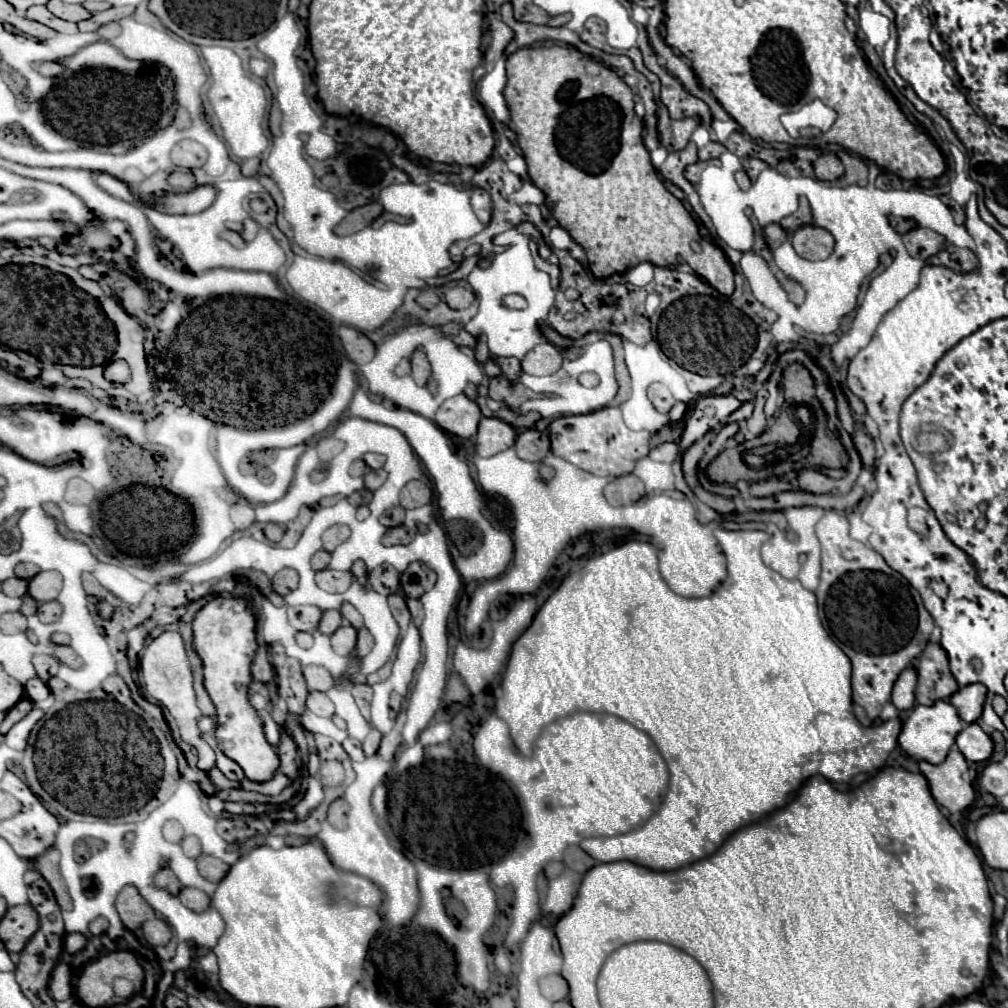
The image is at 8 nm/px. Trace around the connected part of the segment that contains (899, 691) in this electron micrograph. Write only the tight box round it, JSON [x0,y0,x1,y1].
[892,667,918,711]

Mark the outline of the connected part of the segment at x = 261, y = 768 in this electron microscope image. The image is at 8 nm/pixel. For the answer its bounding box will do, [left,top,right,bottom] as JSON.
[192,599,280,783]

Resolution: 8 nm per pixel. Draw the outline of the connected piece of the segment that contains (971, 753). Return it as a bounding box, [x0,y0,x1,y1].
[956,723,992,763]

